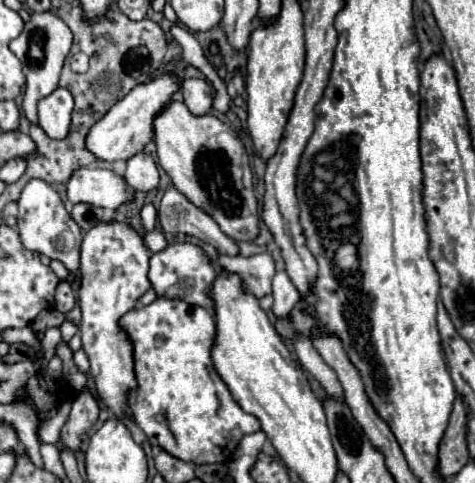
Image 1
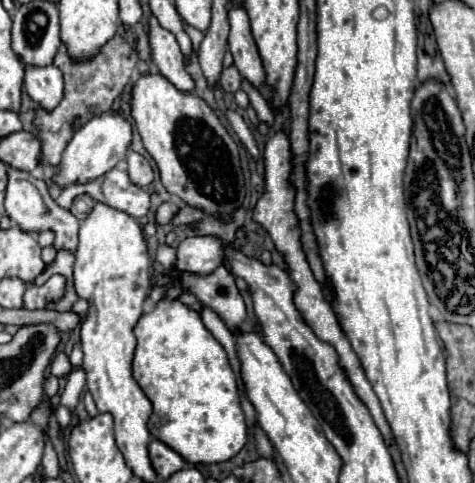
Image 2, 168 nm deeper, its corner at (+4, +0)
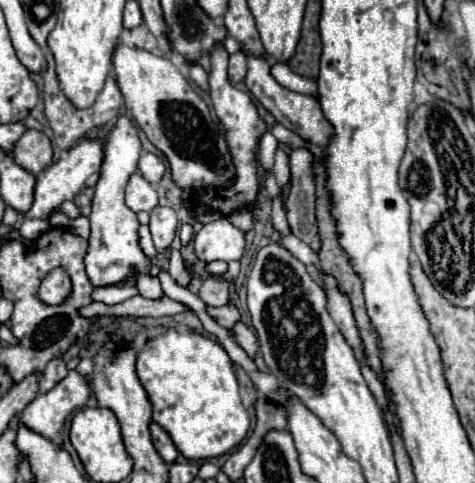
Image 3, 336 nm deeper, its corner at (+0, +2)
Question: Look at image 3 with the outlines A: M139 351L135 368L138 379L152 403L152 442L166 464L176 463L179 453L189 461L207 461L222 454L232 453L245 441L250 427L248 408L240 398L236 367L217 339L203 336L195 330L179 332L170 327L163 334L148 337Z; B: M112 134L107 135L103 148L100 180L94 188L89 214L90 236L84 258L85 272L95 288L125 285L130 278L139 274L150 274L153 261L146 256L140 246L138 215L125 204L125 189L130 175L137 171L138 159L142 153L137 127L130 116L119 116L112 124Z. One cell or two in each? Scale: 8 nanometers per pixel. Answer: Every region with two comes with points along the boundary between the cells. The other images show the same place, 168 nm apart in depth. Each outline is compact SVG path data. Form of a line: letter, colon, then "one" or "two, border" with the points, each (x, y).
A: two, border (152, 421), (165, 431), (179, 452)
B: one

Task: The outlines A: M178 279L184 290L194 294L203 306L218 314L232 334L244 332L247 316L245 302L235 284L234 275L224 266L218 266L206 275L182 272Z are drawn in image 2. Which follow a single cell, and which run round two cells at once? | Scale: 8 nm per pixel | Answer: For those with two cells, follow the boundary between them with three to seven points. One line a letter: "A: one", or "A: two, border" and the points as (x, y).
A: one

